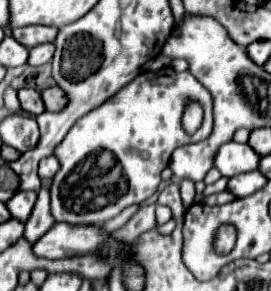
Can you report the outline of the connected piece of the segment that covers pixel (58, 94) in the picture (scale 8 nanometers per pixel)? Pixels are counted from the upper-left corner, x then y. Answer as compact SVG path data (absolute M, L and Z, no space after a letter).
M54 86L54 88L44 90L42 92L42 100L46 104L46 110L50 110L50 112L60 112L68 104L68 96L64 94L64 90L60 86Z

